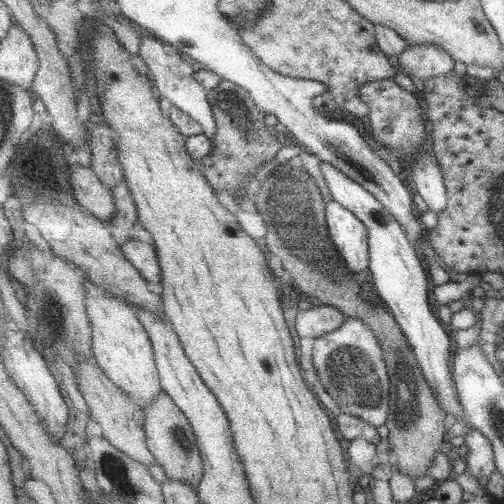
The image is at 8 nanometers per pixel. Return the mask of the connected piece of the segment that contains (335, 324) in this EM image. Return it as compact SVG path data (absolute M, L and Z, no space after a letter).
M325 304L315 305L297 314L295 327L299 336L315 340L337 330L348 317L348 314L340 308Z

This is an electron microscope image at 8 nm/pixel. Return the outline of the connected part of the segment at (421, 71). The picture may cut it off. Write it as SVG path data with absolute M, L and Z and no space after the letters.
M411 45L398 57L400 67L422 81L447 74L455 68L455 59L440 46Z

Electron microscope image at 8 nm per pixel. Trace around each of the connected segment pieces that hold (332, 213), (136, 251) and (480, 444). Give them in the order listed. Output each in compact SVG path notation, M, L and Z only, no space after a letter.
M327 201L326 216L333 243L344 263L358 276L370 268L369 229L348 208L335 201Z
M132 240L123 244L122 250L148 281L153 283L162 282L164 272L158 259L157 248L153 244Z
M471 426L470 431L464 436L464 445L468 447L468 453L464 458L467 471L481 481L486 487L491 482L493 472L498 470L496 453L493 444L483 432Z

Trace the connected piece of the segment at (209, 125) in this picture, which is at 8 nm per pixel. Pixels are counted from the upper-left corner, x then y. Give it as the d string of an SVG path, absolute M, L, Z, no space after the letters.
M151 34L143 37L142 49L138 55L149 68L147 74L154 82L155 88L157 88L157 96L165 98L183 112L189 113L197 122L203 125L204 133L215 142L218 124L211 103L208 100L209 90L194 76L193 60L174 51L169 44Z

